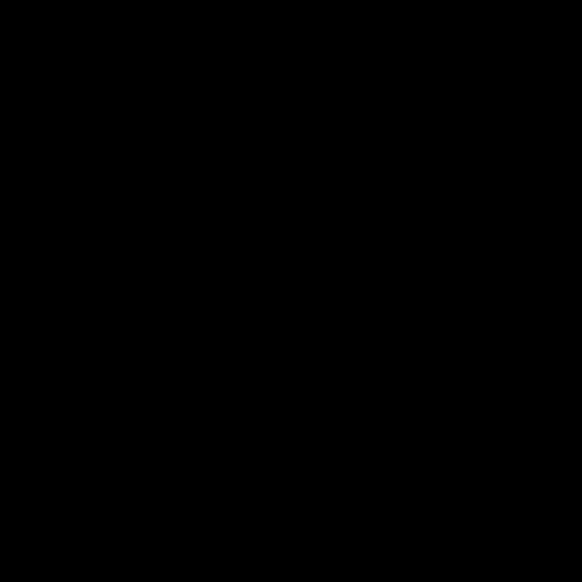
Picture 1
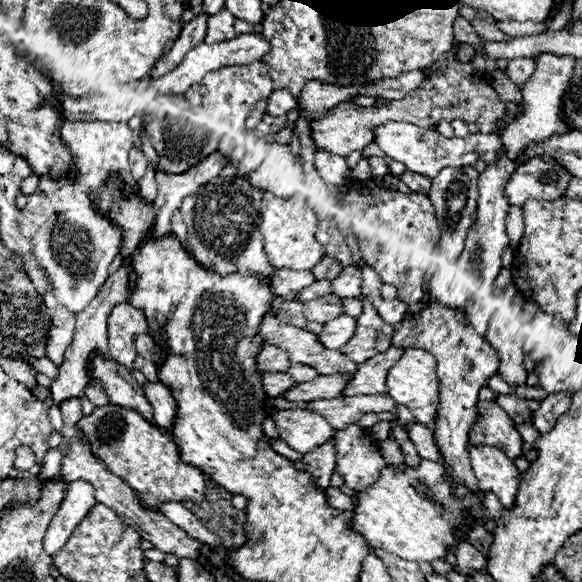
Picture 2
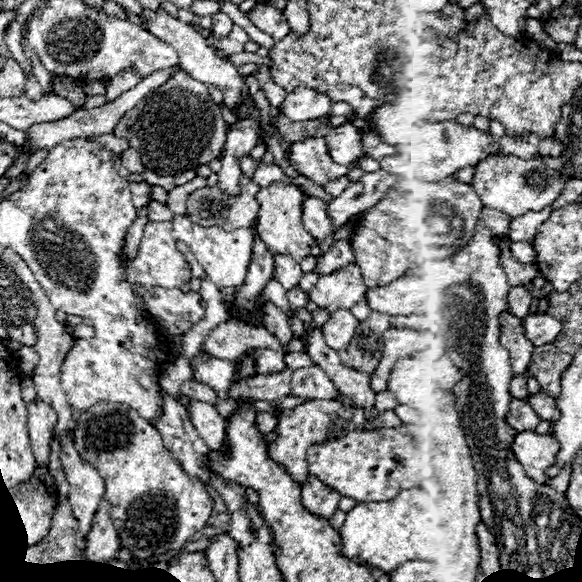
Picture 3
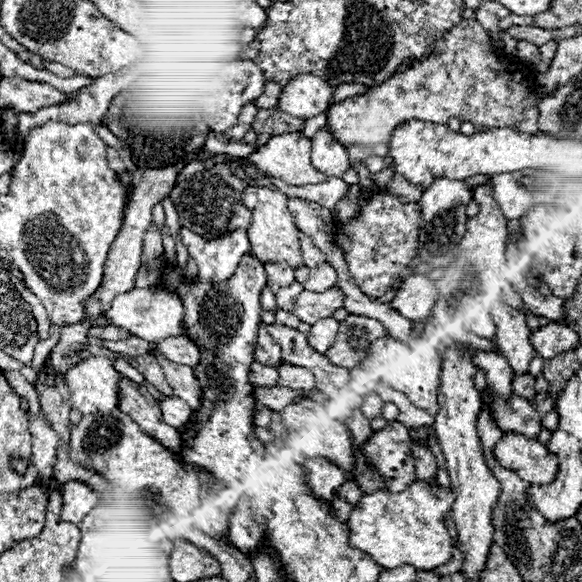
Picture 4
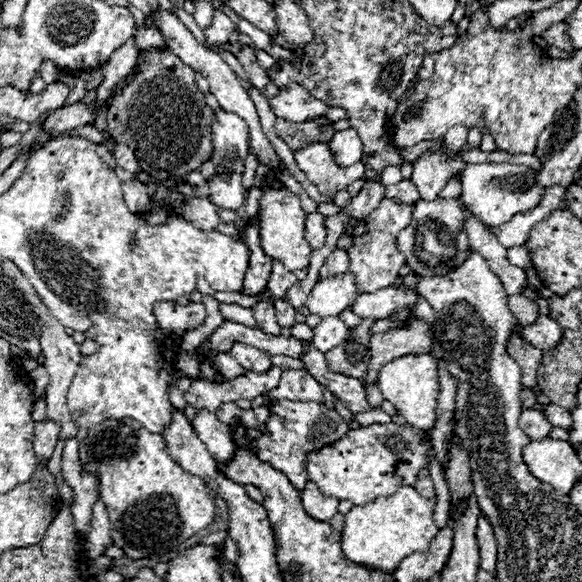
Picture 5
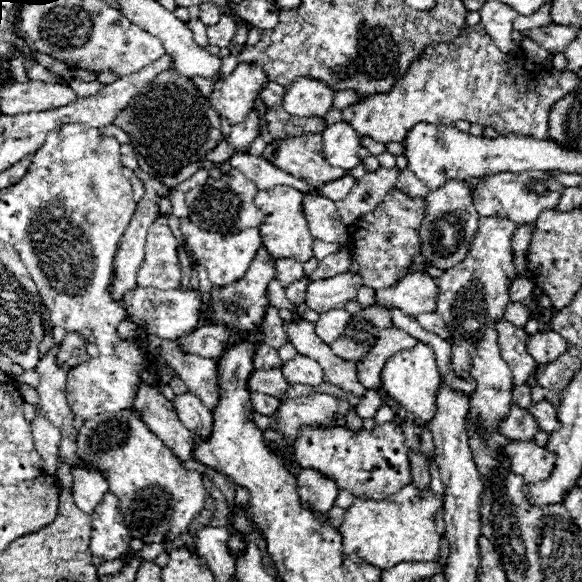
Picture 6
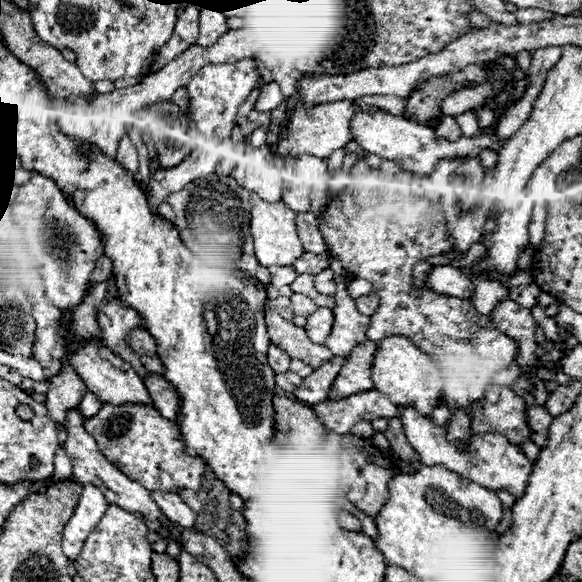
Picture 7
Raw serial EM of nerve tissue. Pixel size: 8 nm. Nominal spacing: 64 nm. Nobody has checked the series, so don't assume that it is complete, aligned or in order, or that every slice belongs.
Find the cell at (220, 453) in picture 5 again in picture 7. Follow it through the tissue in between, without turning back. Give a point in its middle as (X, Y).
(166, 396)

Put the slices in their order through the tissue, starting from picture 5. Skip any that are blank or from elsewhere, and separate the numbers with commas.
5, 3, 6, 4, 2, 7

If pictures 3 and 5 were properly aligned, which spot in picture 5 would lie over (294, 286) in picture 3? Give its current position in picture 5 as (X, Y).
(287, 294)

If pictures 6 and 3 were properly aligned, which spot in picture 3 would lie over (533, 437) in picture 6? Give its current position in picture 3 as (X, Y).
(529, 425)

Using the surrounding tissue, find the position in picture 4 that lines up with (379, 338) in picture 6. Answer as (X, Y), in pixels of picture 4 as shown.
(377, 345)

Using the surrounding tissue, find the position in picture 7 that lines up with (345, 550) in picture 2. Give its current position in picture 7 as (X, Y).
(361, 575)

